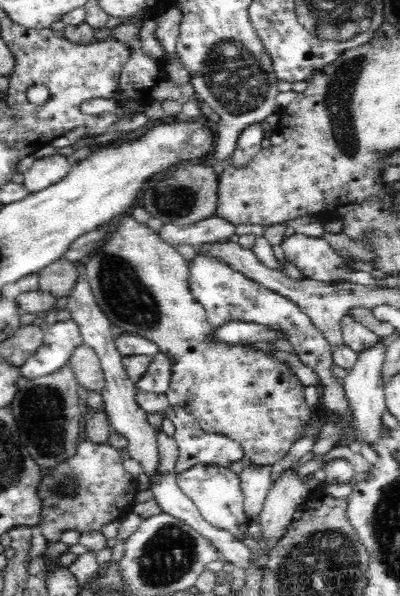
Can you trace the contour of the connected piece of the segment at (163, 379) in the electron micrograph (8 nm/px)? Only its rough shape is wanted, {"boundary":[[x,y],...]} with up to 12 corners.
{"boundary":[[158,351],[135,383],[144,393],[166,393],[173,375],[168,353]]}

